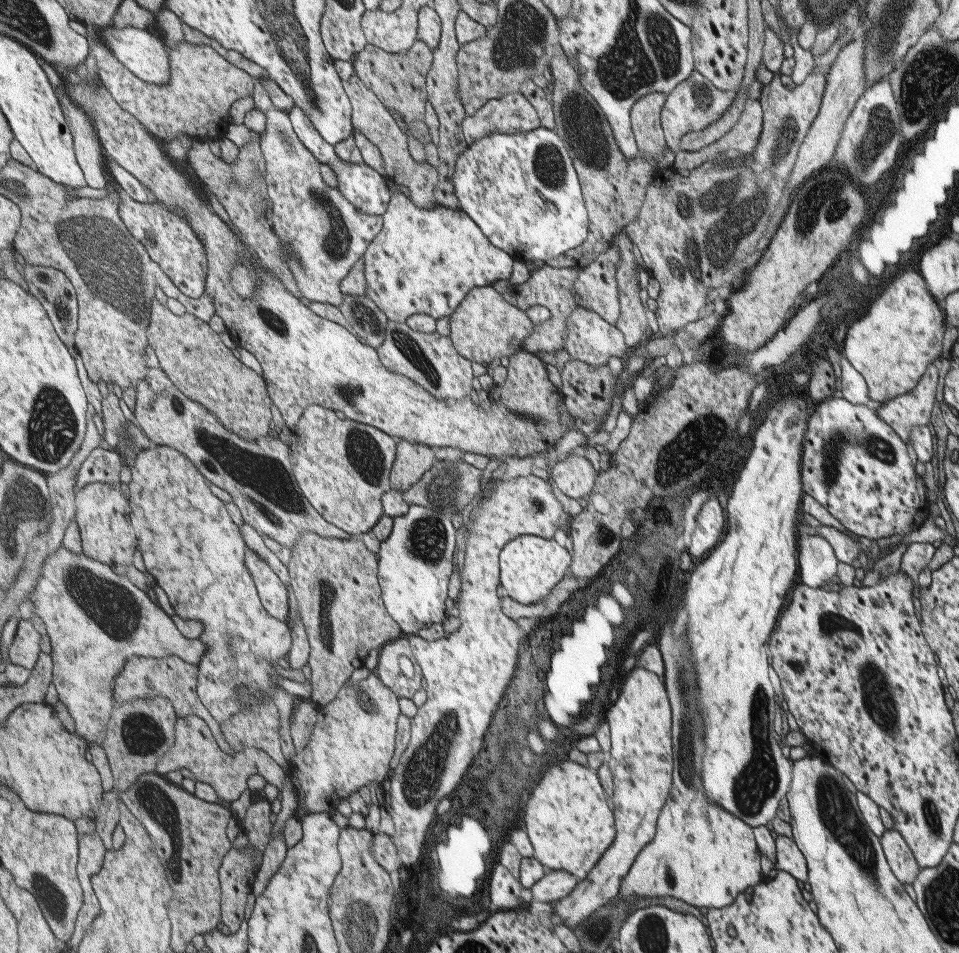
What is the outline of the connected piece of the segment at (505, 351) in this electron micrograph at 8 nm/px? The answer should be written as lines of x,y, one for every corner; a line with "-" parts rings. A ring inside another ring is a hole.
491,286
475,287
466,296
466,300
450,316
452,338
455,348
461,356
473,362
491,362
501,356
509,357
522,348
524,338
534,330
527,311
507,303

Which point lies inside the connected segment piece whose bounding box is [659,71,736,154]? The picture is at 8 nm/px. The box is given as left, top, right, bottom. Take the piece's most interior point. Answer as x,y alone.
695,103

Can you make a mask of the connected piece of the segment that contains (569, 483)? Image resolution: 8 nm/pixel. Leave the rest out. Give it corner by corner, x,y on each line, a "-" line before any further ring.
572,452
564,460
557,461
553,468
547,471
557,489
565,497
576,501
591,495
596,472
582,453

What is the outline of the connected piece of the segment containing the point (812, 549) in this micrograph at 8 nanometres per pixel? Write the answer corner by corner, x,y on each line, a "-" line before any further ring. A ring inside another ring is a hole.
807,531
799,539
800,583
811,588
821,588
829,582
835,582
837,570
836,556
826,540

